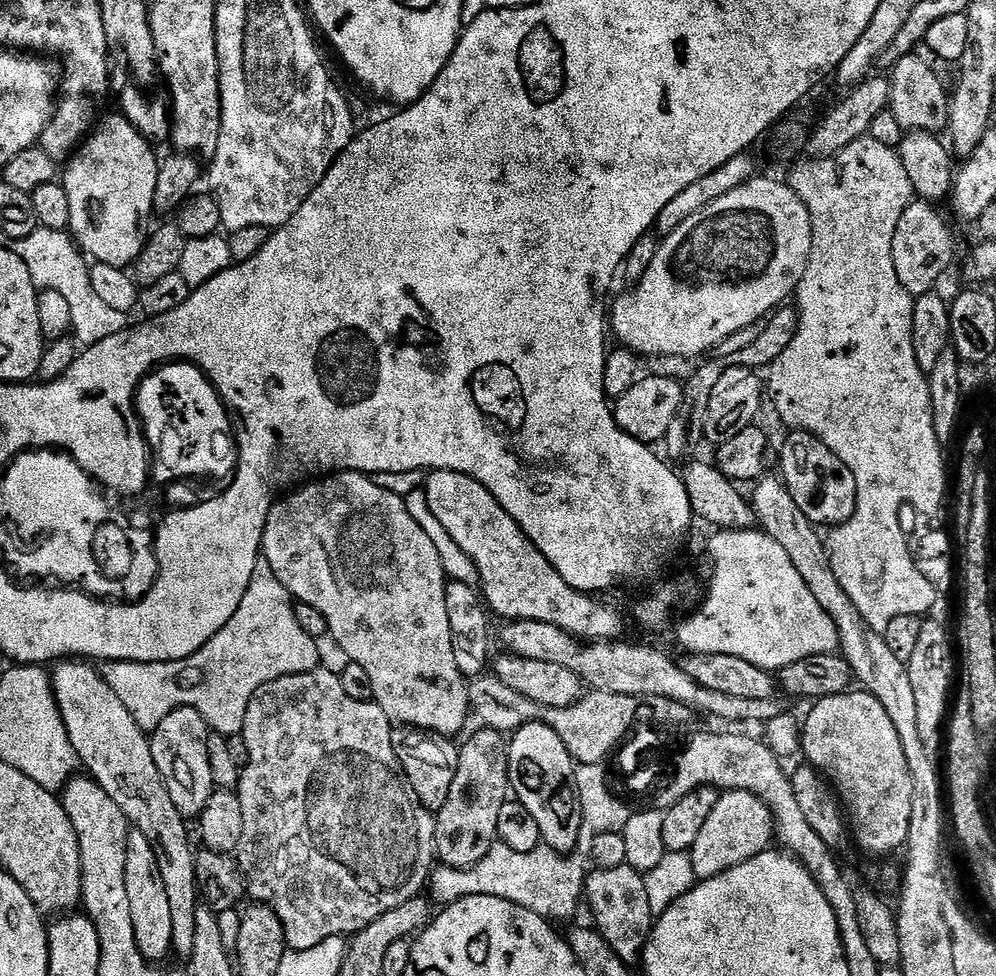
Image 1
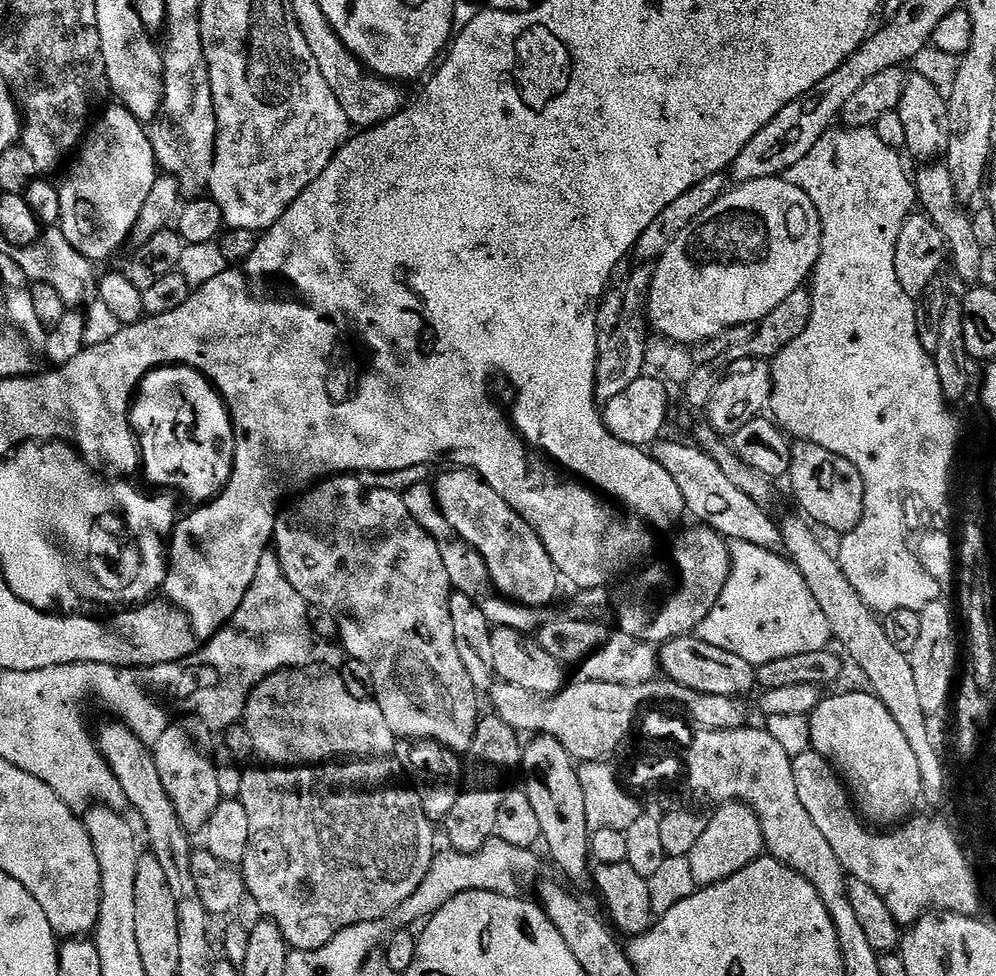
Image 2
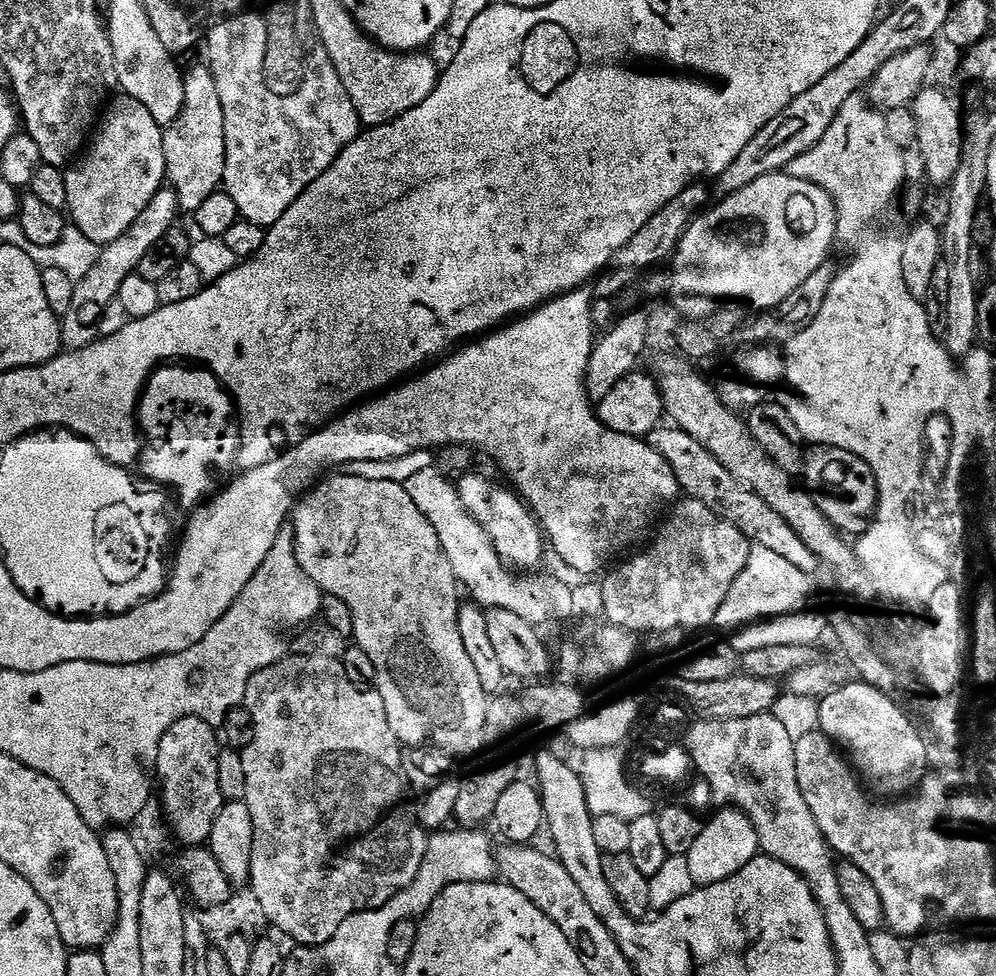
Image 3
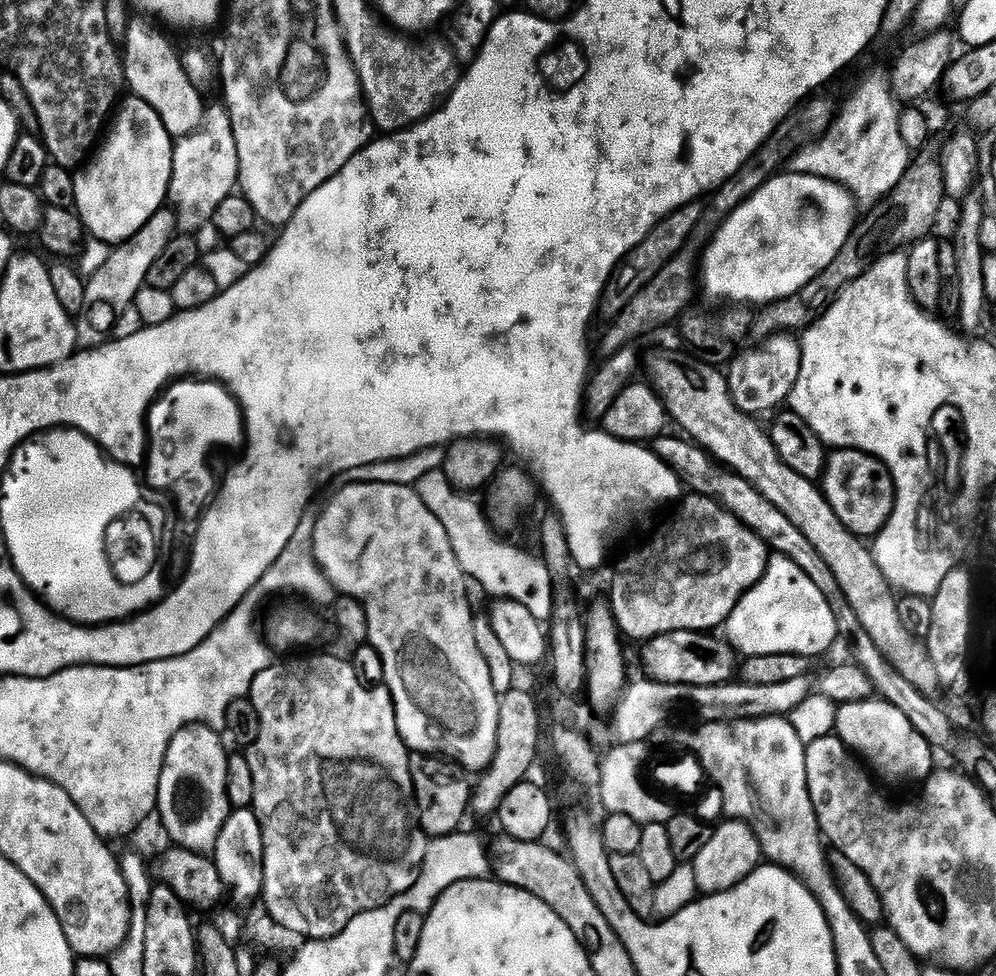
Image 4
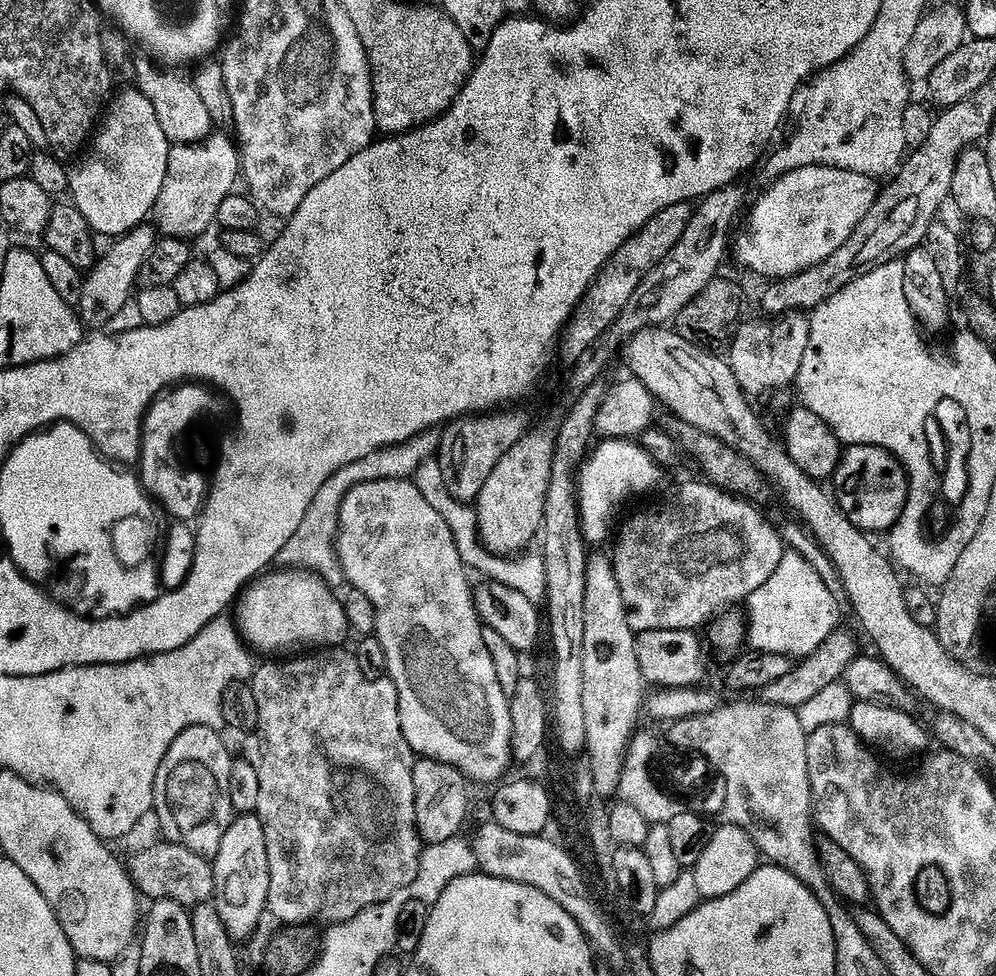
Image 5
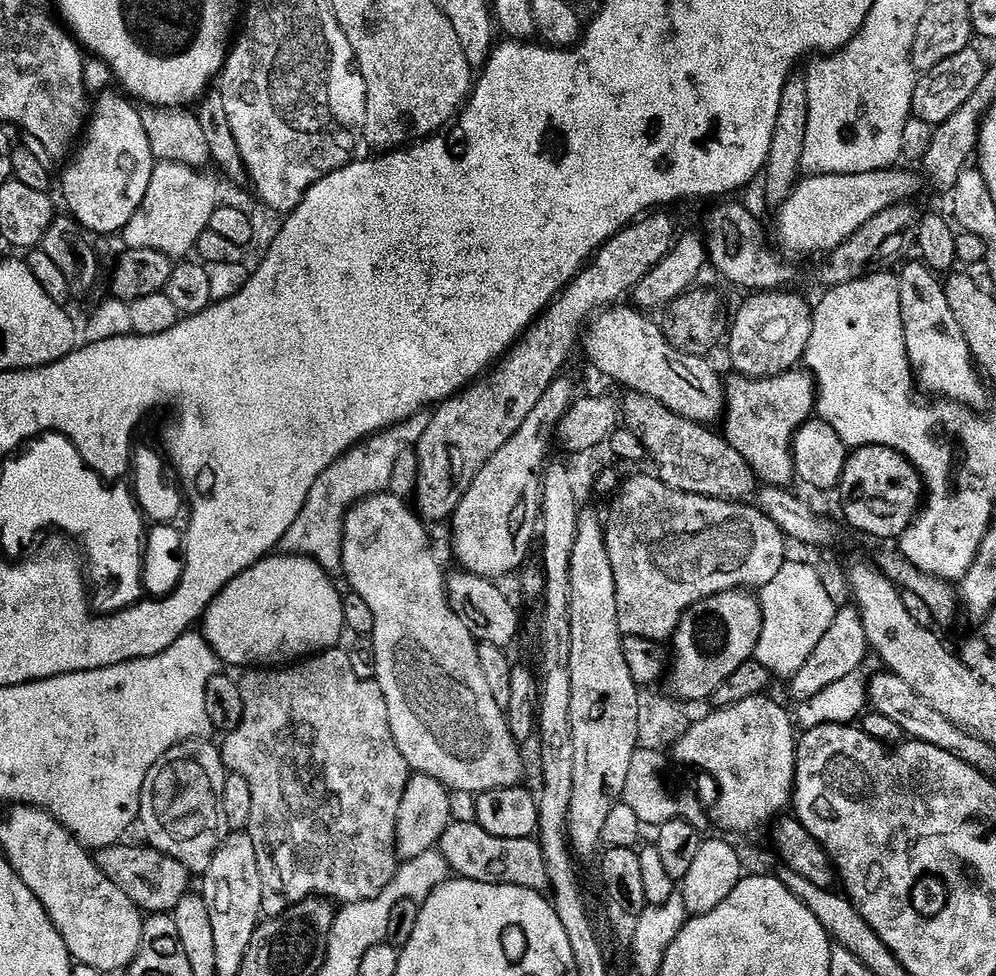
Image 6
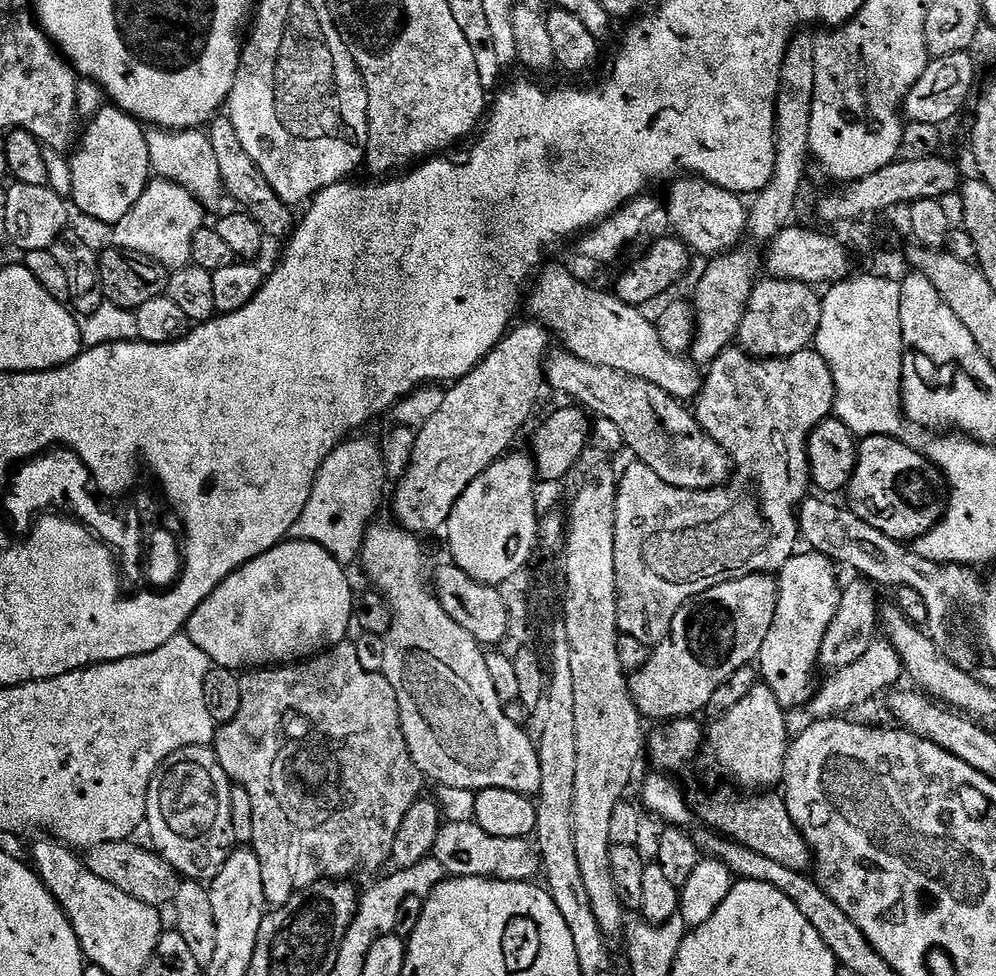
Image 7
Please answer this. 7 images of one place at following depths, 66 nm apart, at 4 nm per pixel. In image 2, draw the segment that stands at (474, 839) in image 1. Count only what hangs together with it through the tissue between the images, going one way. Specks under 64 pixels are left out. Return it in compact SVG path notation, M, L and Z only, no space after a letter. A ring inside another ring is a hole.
M494 714L483 715L477 725L473 740L466 753L466 764L473 769L470 776L475 786L468 784L461 787L460 795L451 807L450 814L442 822L446 830L446 836L453 851L472 854L479 850L482 845L489 843L496 831L496 820L498 808L502 804L505 794L505 787L497 786L492 781L493 774L485 770L484 766L494 770L512 770L523 763L523 743L519 733L510 729L506 722L503 722Z

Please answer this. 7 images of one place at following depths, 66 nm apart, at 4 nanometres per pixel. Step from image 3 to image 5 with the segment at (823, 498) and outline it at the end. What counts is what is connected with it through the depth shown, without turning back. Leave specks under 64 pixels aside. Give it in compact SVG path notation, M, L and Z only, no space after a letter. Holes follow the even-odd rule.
M853 444L843 449L830 484L836 487L834 499L840 513L865 534L891 533L899 524L908 501L908 477L899 460L882 448L865 444Z

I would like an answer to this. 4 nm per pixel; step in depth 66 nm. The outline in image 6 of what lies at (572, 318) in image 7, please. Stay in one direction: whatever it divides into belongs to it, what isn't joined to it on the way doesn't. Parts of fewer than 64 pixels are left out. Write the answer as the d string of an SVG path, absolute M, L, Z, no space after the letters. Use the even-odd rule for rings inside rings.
M613 306L607 310L601 311L599 315L595 317L587 325L586 335L582 340L582 348L588 351L588 356L592 360L592 364L601 372L604 376L609 376L612 380L617 380L620 384L625 384L626 387L632 388L628 390L633 390L635 393L641 394L643 396L650 396L655 400L658 400L666 405L670 410L674 410L679 416L684 416L688 420L693 420L696 424L702 424L705 426L715 425L715 420L718 421L725 415L725 381L721 378L714 369L711 368L707 363L709 362L705 357L702 356L689 356L685 352L680 352L675 348L674 345L667 340L666 334L663 333L661 325L657 323L656 320L652 321L651 315L645 314L643 311L637 310L635 307L630 306L630 308L624 308L625 306Z

